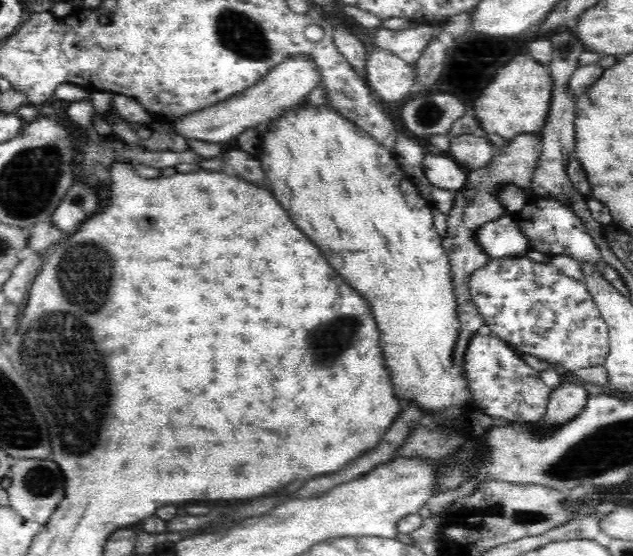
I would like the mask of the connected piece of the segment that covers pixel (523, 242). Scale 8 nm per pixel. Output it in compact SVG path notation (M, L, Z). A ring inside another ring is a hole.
M509 214L486 222L475 235L483 252L491 258L522 256L529 249L527 237Z

